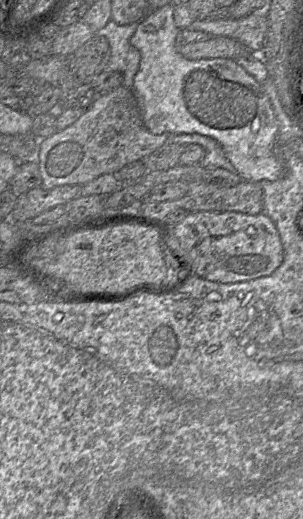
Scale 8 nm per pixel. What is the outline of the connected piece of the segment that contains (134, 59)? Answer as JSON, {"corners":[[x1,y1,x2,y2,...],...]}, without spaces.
{"corners":[[111,19,95,33,106,37,110,44,110,58,105,70,120,72,122,86,127,88,132,88,141,59,139,50,130,43,137,25,138,23,120,25]]}

